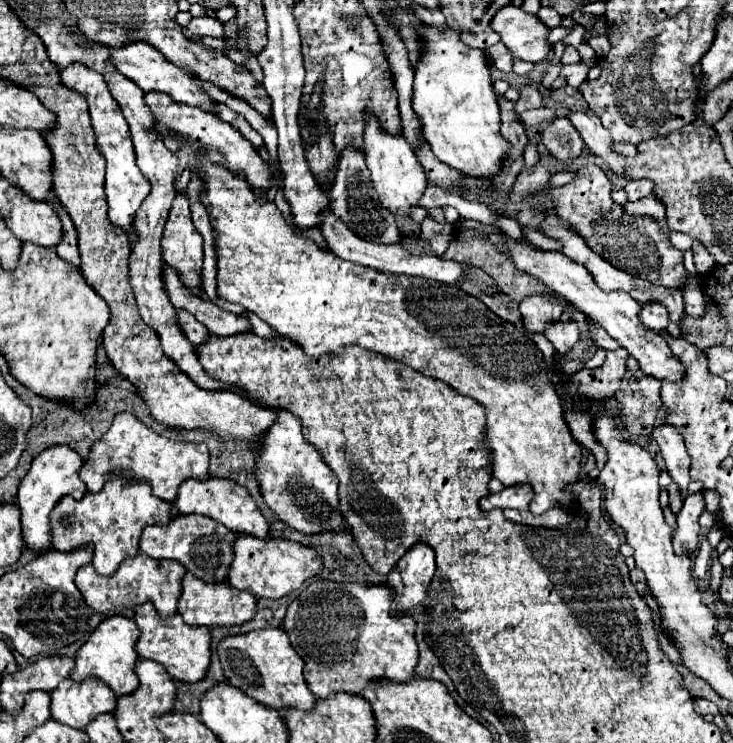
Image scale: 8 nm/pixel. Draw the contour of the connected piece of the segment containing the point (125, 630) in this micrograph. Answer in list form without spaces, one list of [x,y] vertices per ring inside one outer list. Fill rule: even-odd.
[[[108,617],[106,621],[100,623],[100,627],[90,635],[90,639],[82,645],[82,649],[76,655],[78,667],[72,671],[70,677],[78,677],[76,681],[94,677],[106,685],[112,687],[112,691],[122,697],[122,695],[130,695],[132,691],[136,691],[136,687],[140,685],[138,677],[136,677],[136,639],[140,637],[140,631],[136,627],[136,623],[128,617]]]

